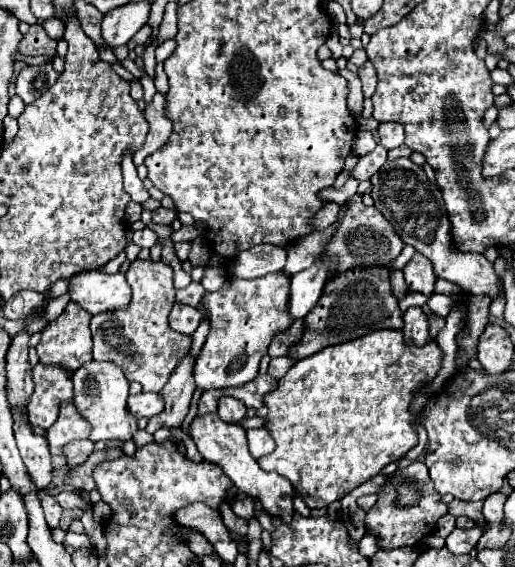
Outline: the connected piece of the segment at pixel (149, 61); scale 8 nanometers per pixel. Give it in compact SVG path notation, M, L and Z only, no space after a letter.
M151 45L146 49L144 53L144 68L147 74L150 76L152 80L155 77L155 67L156 67L156 60L155 60L155 49L158 45Z

